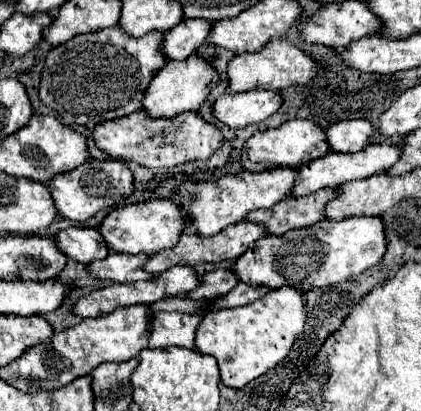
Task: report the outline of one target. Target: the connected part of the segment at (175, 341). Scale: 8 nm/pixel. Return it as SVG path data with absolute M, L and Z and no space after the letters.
M159 312L149 322L149 348L193 348L195 330L201 322L201 314Z

